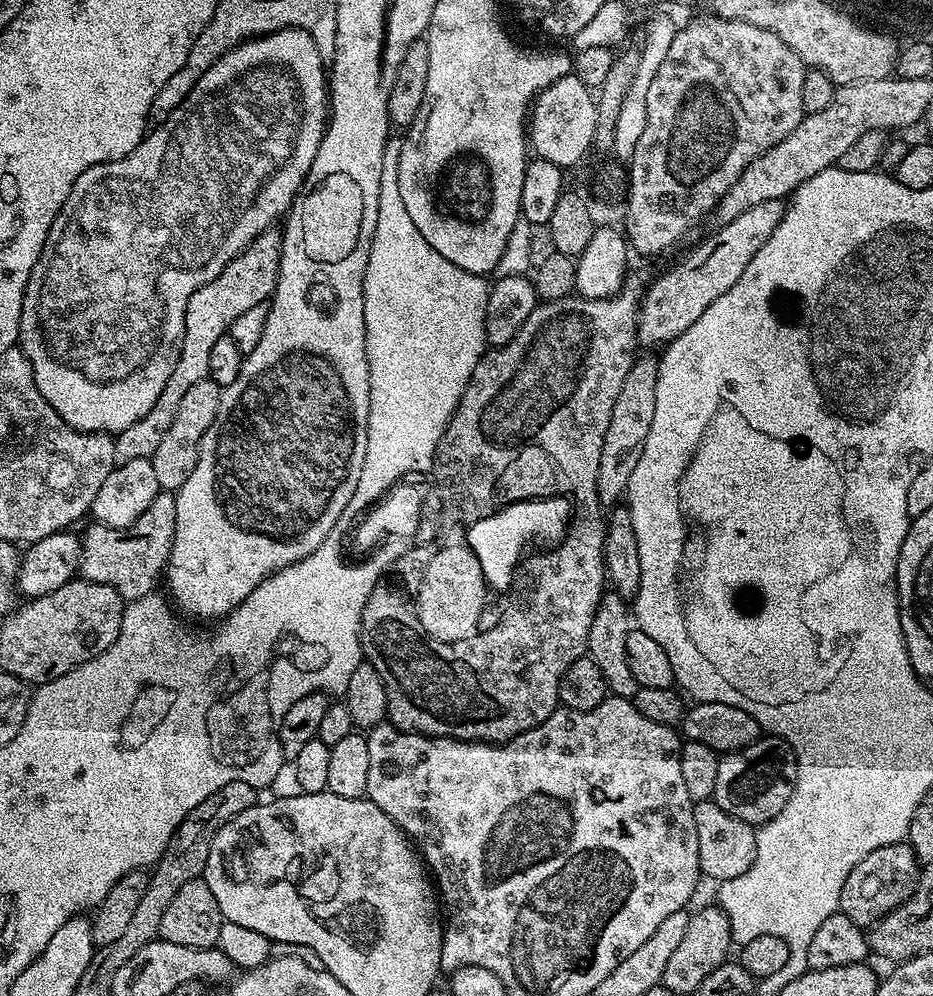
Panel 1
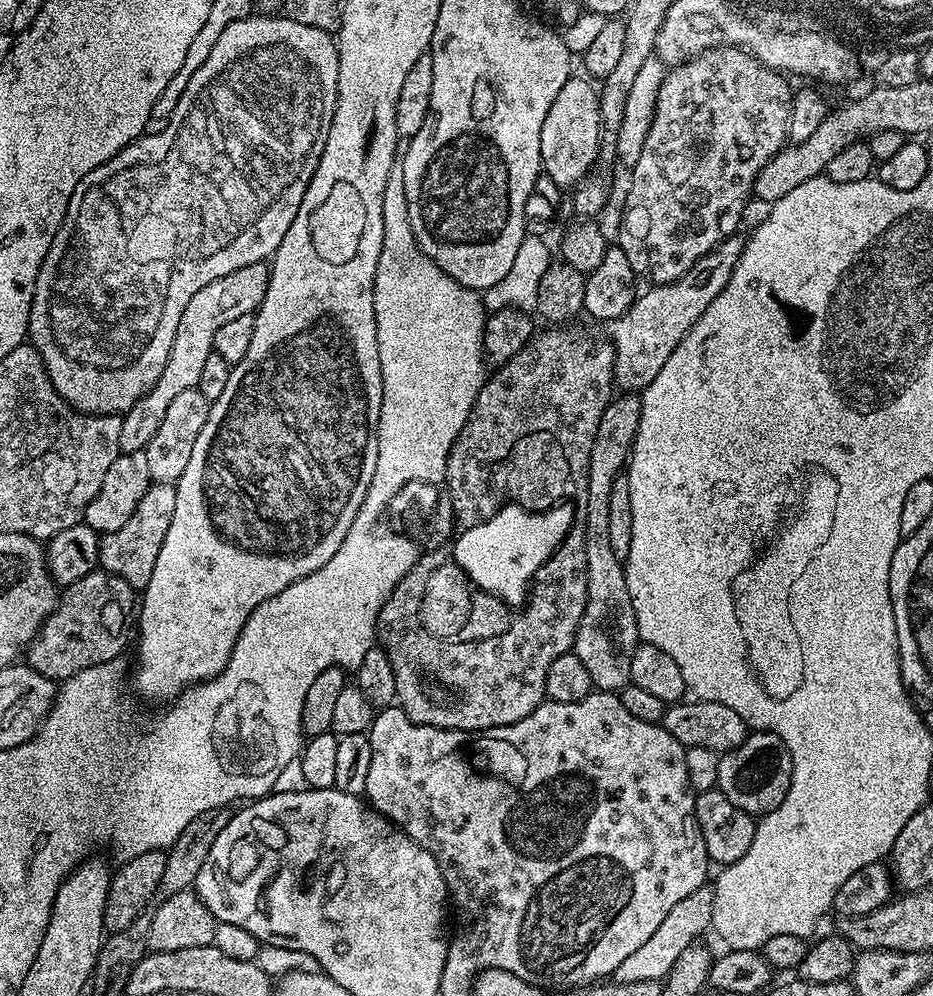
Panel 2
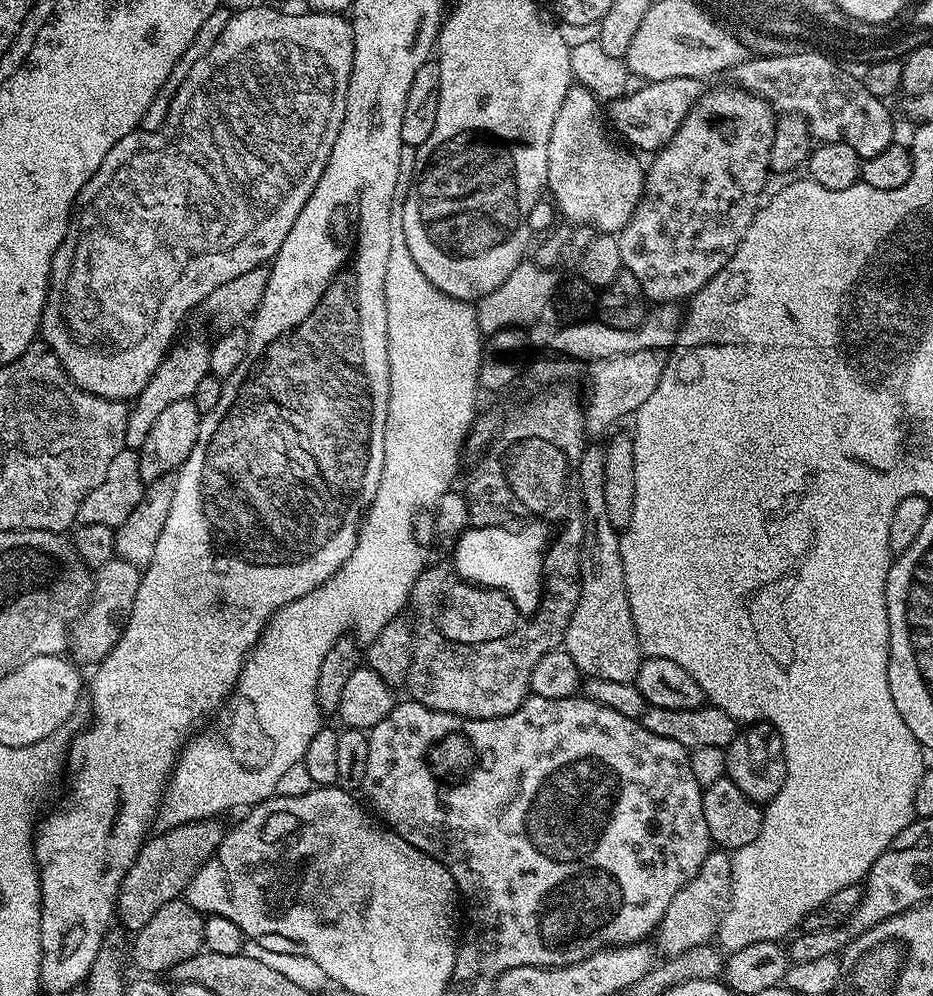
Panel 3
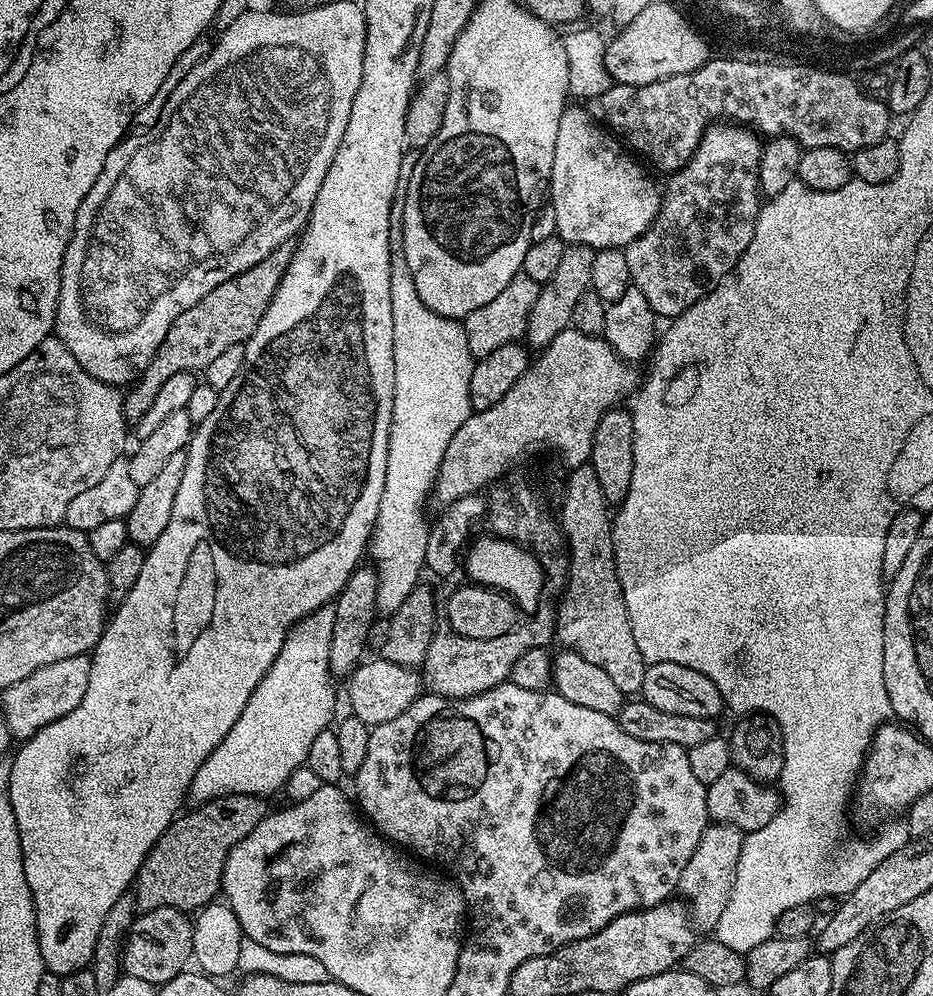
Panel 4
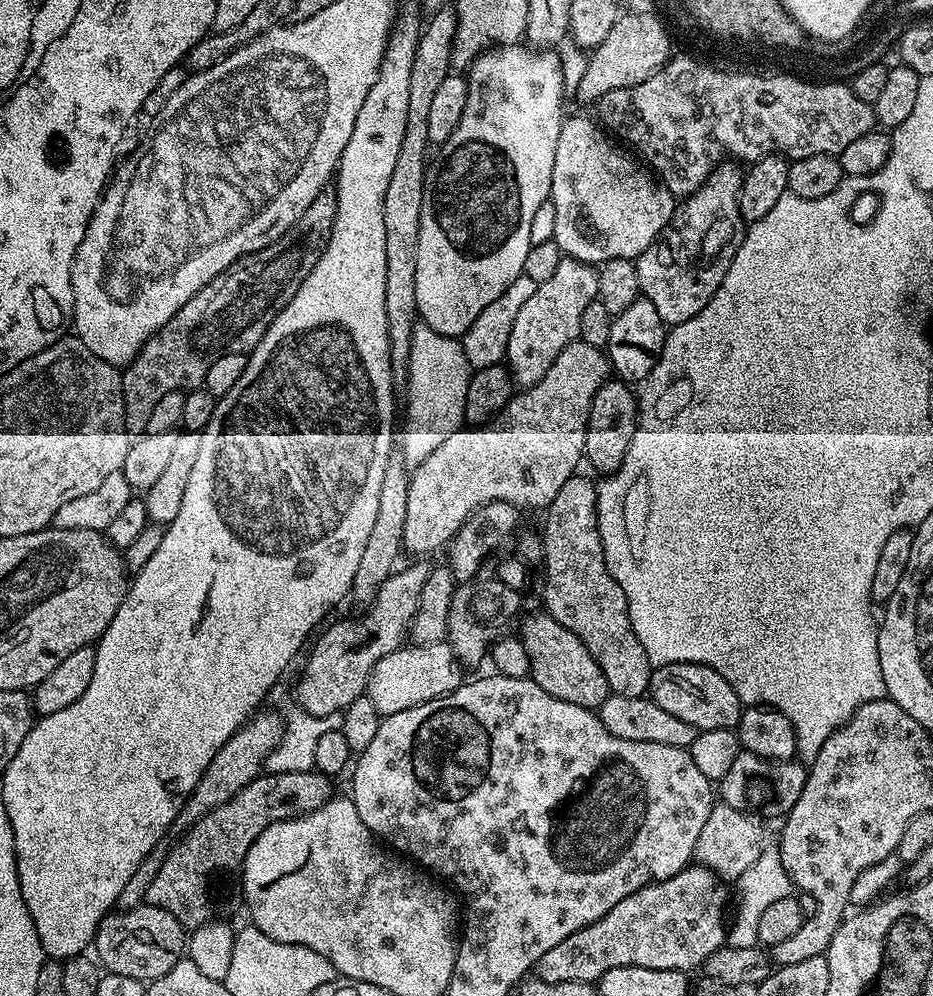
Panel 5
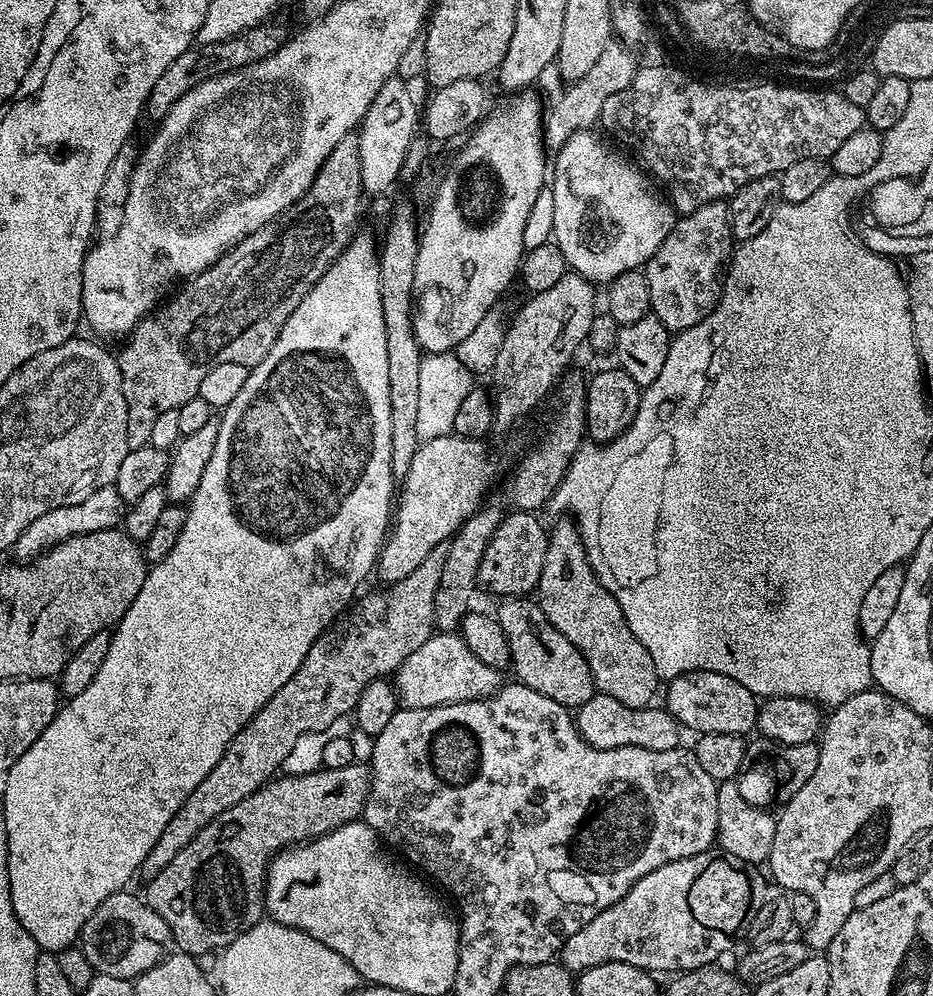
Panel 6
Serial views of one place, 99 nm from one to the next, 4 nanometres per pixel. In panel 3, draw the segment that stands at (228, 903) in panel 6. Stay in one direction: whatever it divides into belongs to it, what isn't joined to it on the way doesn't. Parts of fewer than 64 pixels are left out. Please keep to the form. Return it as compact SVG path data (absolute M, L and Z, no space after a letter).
M219 819L195 820L189 824L175 824L165 827L165 832L149 835L144 841L144 845L140 848L140 853L134 858L134 862L130 866L130 870L126 874L126 878L122 878L120 889L118 890L118 898L116 899L115 915L118 917L119 923L123 925L129 933L135 934L142 930L142 926L146 926L146 922L150 922L150 918L154 918L154 914L158 914L158 910L162 910L162 906L166 906L166 902L171 900L179 900L185 895L185 888L194 878L195 874L212 856L217 855L217 849L224 840L226 831L225 825L220 825Z

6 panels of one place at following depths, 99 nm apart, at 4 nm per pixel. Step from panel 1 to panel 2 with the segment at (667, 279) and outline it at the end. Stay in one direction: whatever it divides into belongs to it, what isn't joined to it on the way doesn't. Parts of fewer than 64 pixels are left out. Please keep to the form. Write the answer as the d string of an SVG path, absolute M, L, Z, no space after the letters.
M733 234L711 248L706 255L698 258L682 278L669 284L657 284L649 287L649 292L641 291L636 301L626 310L626 314L611 321L612 337L610 343L616 352L616 375L614 384L617 389L628 394L639 393L654 378L658 378L658 370L666 366L666 358L674 354L674 350L682 342L684 335L702 318L706 306L722 294L726 282L730 282L730 274L744 249L744 240Z

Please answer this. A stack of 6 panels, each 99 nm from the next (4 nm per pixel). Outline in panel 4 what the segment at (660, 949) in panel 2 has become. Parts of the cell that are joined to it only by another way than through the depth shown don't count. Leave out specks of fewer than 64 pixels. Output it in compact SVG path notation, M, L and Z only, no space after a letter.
M709 823L694 854L690 854L690 862L686 862L686 870L682 870L678 892L690 905L692 923L701 933L708 934L716 929L718 918L722 918L722 910L726 910L730 902L732 878L736 875L743 845L744 836L734 826Z

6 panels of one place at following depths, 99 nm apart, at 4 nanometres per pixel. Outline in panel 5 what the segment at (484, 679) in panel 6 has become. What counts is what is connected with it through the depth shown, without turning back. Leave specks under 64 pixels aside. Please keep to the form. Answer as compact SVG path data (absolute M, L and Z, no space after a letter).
M451 643L412 644L402 646L386 658L382 658L375 666L368 679L366 694L370 702L378 709L381 717L398 714L398 710L410 710L410 706L418 706L430 702L439 696L445 696L459 688L462 665L452 652Z

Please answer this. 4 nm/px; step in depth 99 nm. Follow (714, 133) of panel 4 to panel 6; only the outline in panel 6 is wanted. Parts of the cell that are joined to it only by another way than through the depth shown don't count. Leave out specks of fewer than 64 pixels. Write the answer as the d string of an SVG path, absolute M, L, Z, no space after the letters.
M715 200L706 206L698 206L698 210L681 215L670 234L666 234L662 246L658 246L656 253L642 268L646 286L650 286L651 315L660 319L672 334L702 322L702 318L706 318L716 309L720 300L720 291L724 289L724 277L733 251L734 241L730 230L728 206L724 200Z

